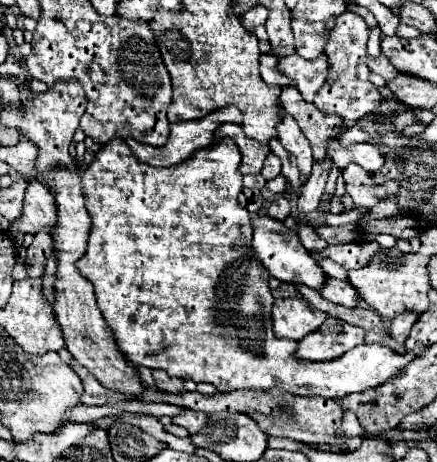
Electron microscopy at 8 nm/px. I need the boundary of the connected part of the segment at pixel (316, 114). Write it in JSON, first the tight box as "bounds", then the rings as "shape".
{"bounds":[281,87,343,161],"shape":[[[285,87],[281,93],[281,105],[295,121],[301,125],[305,137],[313,147],[313,155],[317,161],[323,159],[325,143],[336,138],[343,119],[338,115],[325,115],[315,109],[314,104],[307,103],[295,87]]]}

